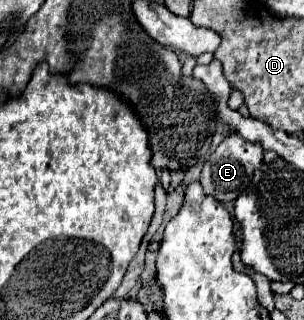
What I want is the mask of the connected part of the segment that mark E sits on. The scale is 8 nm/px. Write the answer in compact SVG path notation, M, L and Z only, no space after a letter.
M237 133L227 135L217 149L211 153L211 157L205 161L201 171L201 185L207 195L217 197L221 203L235 201L235 197L249 185L253 171L263 163L263 147L259 143L243 141L243 137L237 137Z

